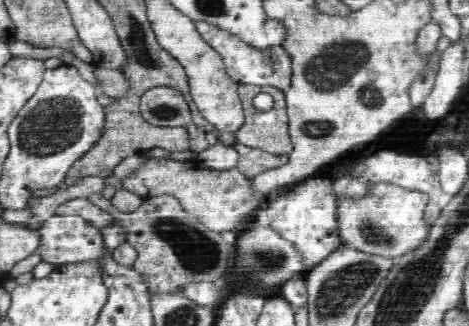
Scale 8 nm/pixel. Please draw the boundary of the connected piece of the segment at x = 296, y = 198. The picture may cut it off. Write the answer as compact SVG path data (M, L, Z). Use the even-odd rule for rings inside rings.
M311 176L304 180L289 185L281 191L286 206L283 212L279 211L275 215L273 229L283 239L293 243L303 255L307 267L312 268L343 245L343 241L341 238L339 239L339 233L337 233L338 221L335 221L333 215L338 206L339 187L338 182L329 179L329 177ZM329 214L331 214L331 221L329 221Z

